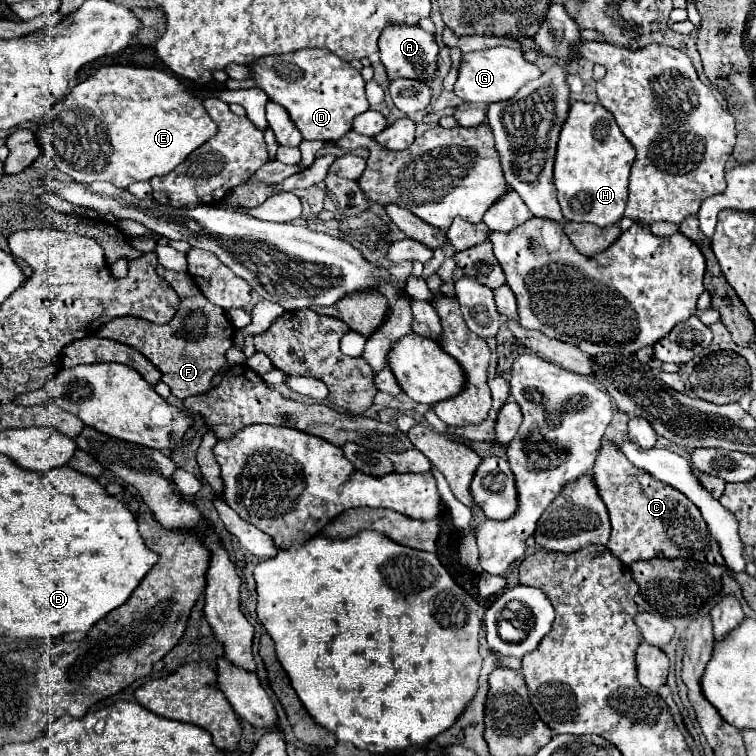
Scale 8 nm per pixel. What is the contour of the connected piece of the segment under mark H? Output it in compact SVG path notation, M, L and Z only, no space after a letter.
M574 102L560 132L554 164L554 184L564 220L588 222L600 228L618 224L628 202L628 176L634 154L634 146L604 106Z

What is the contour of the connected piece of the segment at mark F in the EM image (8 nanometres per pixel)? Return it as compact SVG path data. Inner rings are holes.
M160 264L156 270L164 280L168 280L168 284L180 296L180 309L175 317L164 326L158 326L148 320L142 320L142 318L114 318L98 330L98 336L128 344L128 346L136 348L140 354L144 354L152 364L156 364L162 370L162 382L166 382L170 386L172 396L182 400L192 394L208 392L214 386L214 376L218 372L222 372L222 368L226 366L226 350L232 346L234 326L230 324L230 320L222 308L214 306L200 294L198 286L192 282L192 278L186 272L170 272ZM192 310L204 312L204 316L210 320L210 328L206 330L206 336L196 342L174 336L178 326L182 326L182 318L186 318L188 312L192 312Z

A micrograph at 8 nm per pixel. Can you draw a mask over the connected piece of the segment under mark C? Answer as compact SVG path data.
M604 442L594 464L594 482L610 512L612 534L608 540L608 550L626 566L638 560L652 560L660 556L690 558L724 566L720 546L710 536L698 506L680 494L680 490L664 482L656 482L650 474L636 470L628 458L620 454L616 444Z

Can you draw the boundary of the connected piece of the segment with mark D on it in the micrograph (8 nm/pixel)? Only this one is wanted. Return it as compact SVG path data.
M326 48L296 50L282 56L262 58L250 66L254 82L270 100L284 106L306 140L340 140L352 130L354 116L370 108L364 94L364 78L346 60Z

